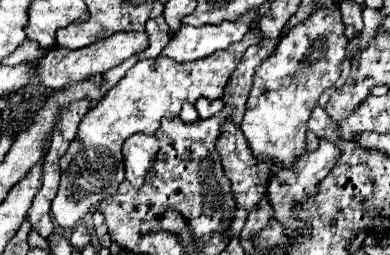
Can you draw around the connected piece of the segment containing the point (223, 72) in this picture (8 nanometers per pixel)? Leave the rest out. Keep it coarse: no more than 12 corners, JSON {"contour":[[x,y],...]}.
{"contour":[[251,30],[215,56],[139,60],[59,160],[73,228],[125,180],[123,142],[221,98]]}

